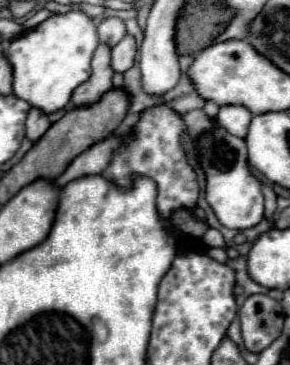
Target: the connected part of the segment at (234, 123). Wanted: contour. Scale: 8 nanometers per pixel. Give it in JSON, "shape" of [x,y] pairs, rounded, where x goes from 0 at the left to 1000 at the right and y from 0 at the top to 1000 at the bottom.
{"shape":[[[762,293],[741,326],[748,326],[748,342],[769,348],[783,364],[838,381],[852,370],[866,321],[872,315],[845,293]]]}

